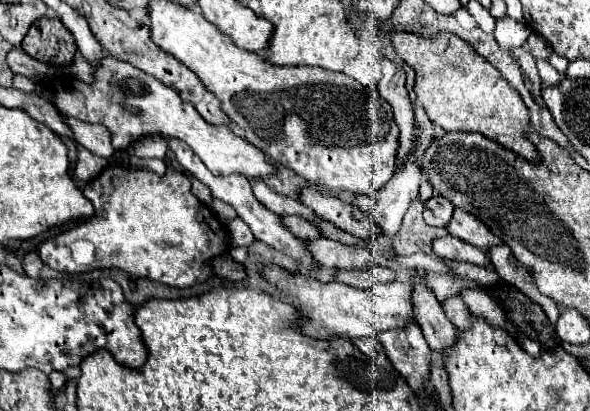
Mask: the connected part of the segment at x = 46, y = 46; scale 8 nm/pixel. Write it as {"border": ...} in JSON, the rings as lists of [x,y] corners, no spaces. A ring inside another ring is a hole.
{"border":[[[41,17],[31,25],[27,37],[23,39],[23,49],[37,61],[67,65],[71,63],[77,45],[69,29],[65,29],[59,19]]]}

